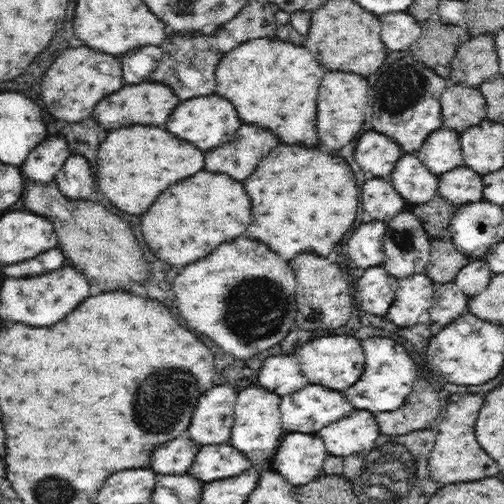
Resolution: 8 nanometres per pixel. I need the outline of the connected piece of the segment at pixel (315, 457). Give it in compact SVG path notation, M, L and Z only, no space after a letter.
M288 434L274 458L274 470L278 470L292 484L308 484L318 478L328 449L320 436Z

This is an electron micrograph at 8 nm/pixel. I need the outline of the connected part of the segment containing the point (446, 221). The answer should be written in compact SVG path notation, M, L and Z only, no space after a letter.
M437 192L430 202L414 206L413 213L420 219L422 227L426 229L426 234L430 239L443 238L447 235L455 209L449 200Z

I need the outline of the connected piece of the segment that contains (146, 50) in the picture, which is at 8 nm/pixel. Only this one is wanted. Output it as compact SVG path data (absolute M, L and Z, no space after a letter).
M142 46L138 50L130 50L122 56L122 72L126 84L146 82L150 74L156 70L156 62L162 56L159 46Z

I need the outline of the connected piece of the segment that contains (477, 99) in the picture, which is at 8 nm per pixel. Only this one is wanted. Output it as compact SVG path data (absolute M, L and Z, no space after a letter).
M448 85L441 94L443 127L459 133L487 119L487 103L479 87Z

